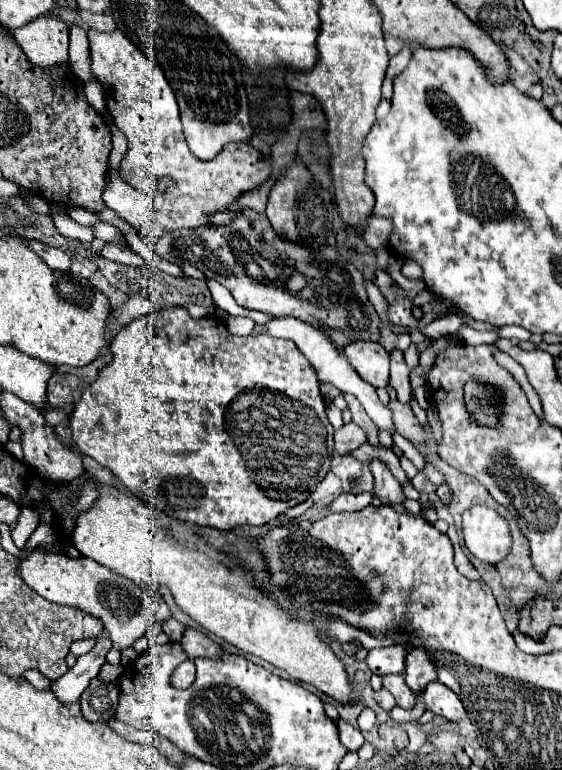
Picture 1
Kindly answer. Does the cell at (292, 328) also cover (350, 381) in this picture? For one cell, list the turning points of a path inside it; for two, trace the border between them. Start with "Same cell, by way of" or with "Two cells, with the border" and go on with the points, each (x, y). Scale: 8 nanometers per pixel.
Same cell, by way of (319, 355)

